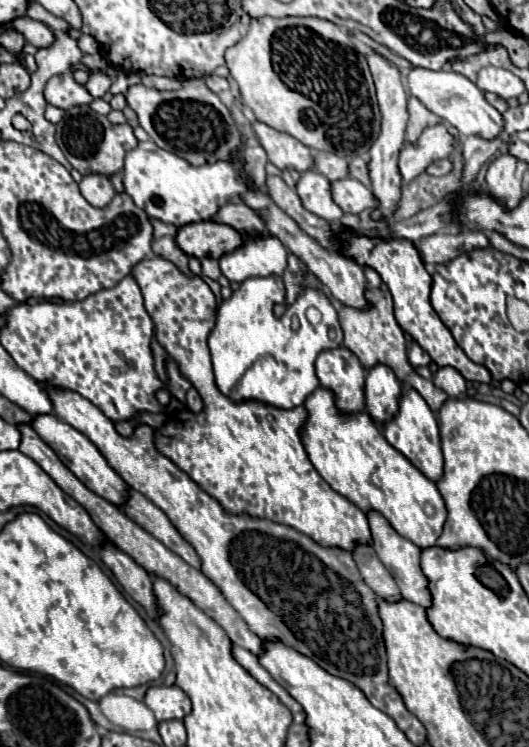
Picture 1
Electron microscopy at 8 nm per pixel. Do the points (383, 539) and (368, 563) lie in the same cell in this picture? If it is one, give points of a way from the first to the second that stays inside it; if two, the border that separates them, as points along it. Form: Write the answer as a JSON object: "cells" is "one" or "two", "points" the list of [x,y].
{"cells":"two","points":[[372,544],[380,561],[388,569],[390,575],[394,577],[394,581],[396,581],[396,585],[400,589],[401,598]]}

